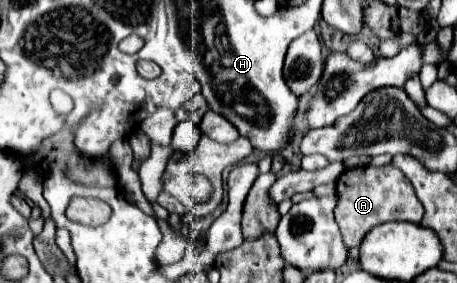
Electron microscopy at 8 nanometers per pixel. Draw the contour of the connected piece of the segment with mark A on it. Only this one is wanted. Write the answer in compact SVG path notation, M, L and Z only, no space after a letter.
M360 166L344 170L336 184L338 190L338 206L334 208L336 224L344 236L346 248L358 248L370 232L370 228L390 222L390 220L406 220L406 222L420 222L424 215L424 208L414 194L410 180L394 166Z

